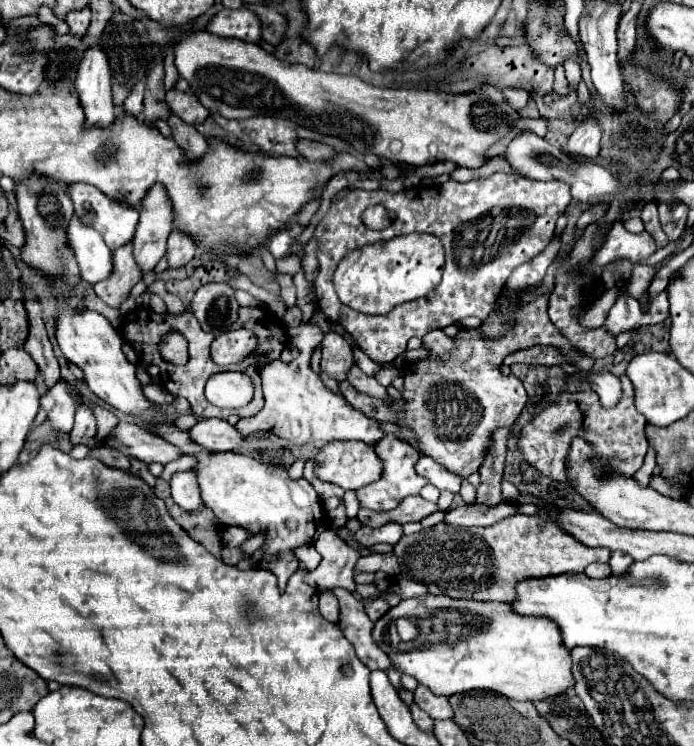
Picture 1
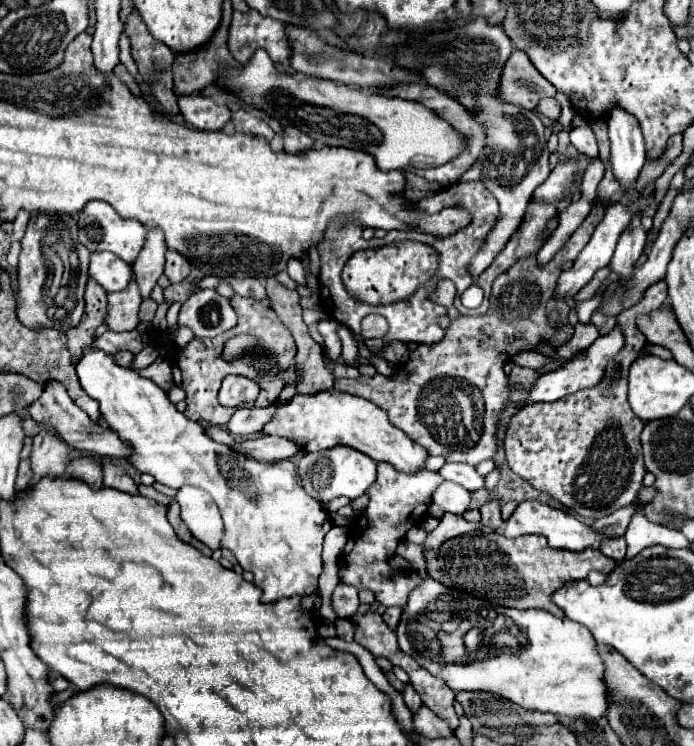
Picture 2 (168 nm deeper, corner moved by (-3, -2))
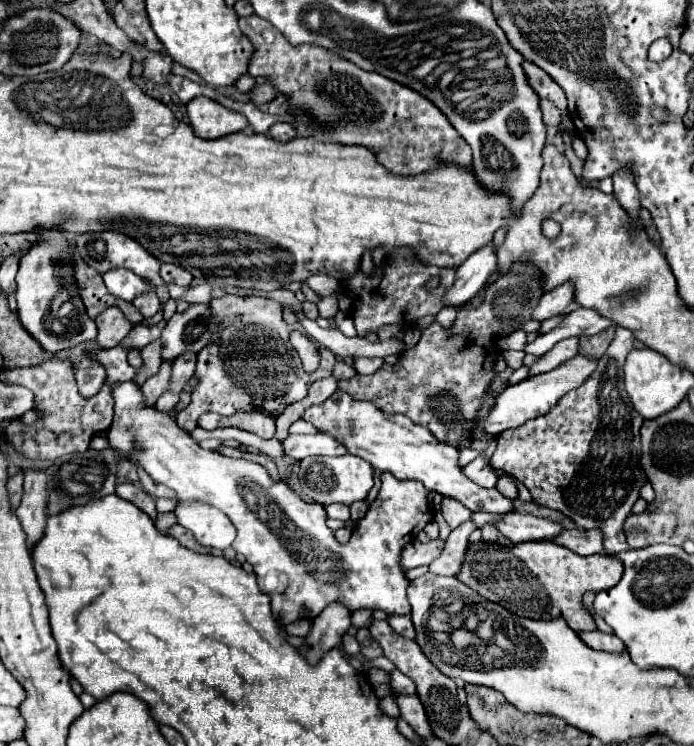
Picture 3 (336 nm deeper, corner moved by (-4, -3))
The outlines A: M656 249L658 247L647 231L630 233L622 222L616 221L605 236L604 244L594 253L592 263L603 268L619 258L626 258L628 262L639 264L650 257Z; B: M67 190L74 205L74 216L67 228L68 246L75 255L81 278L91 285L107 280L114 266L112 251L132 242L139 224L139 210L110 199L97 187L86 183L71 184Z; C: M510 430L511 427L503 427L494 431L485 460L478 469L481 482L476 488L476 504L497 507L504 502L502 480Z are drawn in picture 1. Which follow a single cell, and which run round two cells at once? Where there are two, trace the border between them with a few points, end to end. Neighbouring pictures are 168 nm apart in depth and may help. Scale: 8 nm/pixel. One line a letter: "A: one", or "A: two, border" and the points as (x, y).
A: one
B: two, border (74, 216), (85, 224), (92, 226), (111, 252)
C: one

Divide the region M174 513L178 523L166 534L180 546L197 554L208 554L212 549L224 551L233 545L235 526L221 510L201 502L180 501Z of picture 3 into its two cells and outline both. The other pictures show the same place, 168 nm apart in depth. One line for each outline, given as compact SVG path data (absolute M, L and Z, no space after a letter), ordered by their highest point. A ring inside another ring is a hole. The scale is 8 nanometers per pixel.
M180 501L174 513L178 524L191 531L201 546L224 551L233 545L235 526L221 510L201 502Z
M178 523L169 528L166 534L179 542L180 546L186 547L197 554L208 554L212 551L212 549L198 544L198 542L195 541L193 533L186 528L183 528L183 526Z

